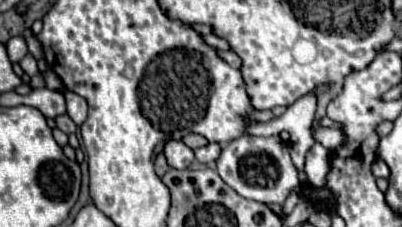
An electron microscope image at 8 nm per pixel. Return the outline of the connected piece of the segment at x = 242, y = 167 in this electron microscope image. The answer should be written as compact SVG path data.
M245 134L231 140L217 160L217 172L223 182L229 184L237 194L265 204L283 204L285 198L301 186L297 168L293 166L289 156L289 148L279 136L257 138Z

